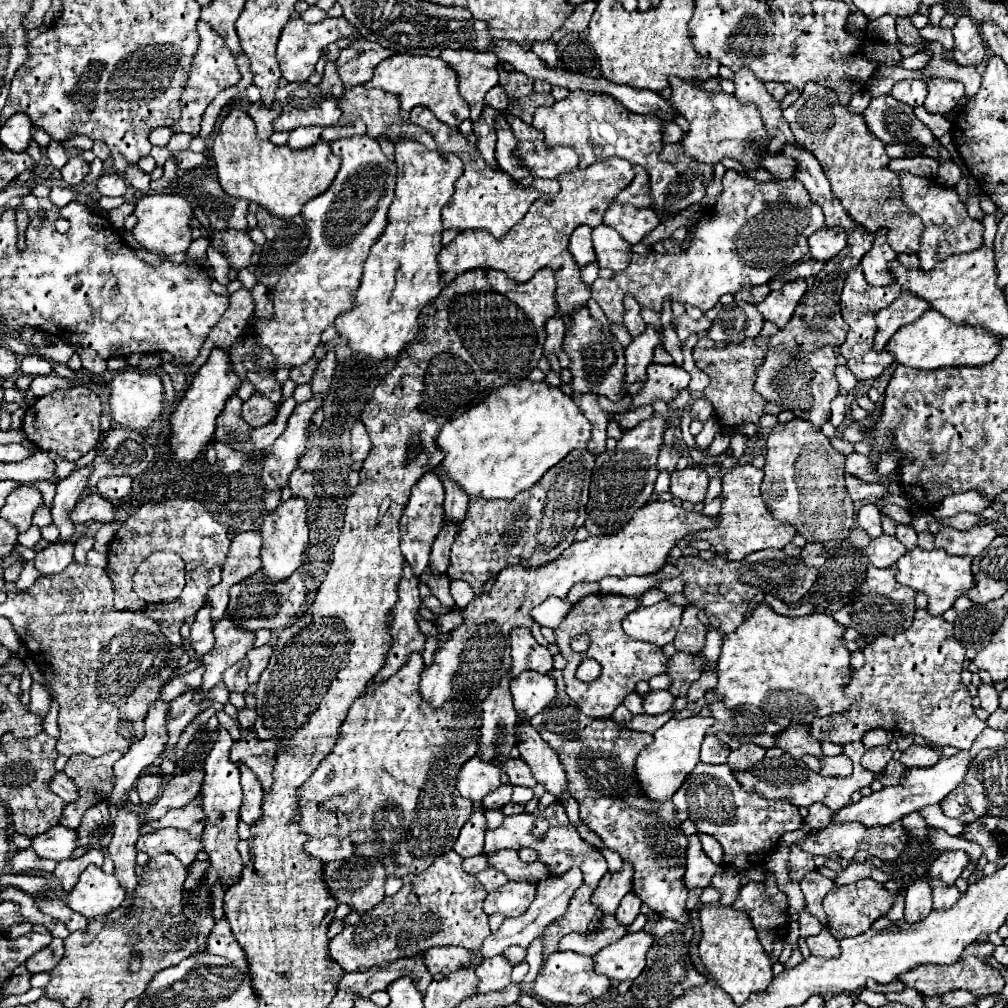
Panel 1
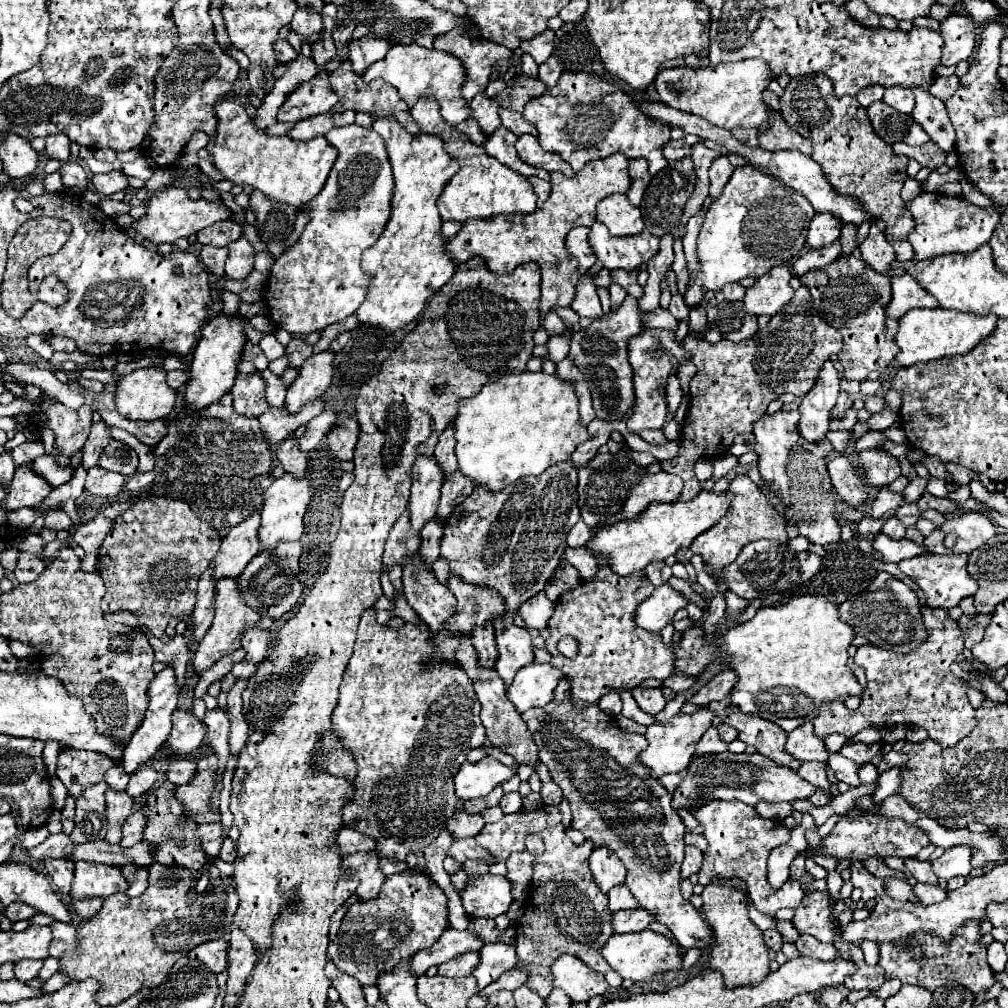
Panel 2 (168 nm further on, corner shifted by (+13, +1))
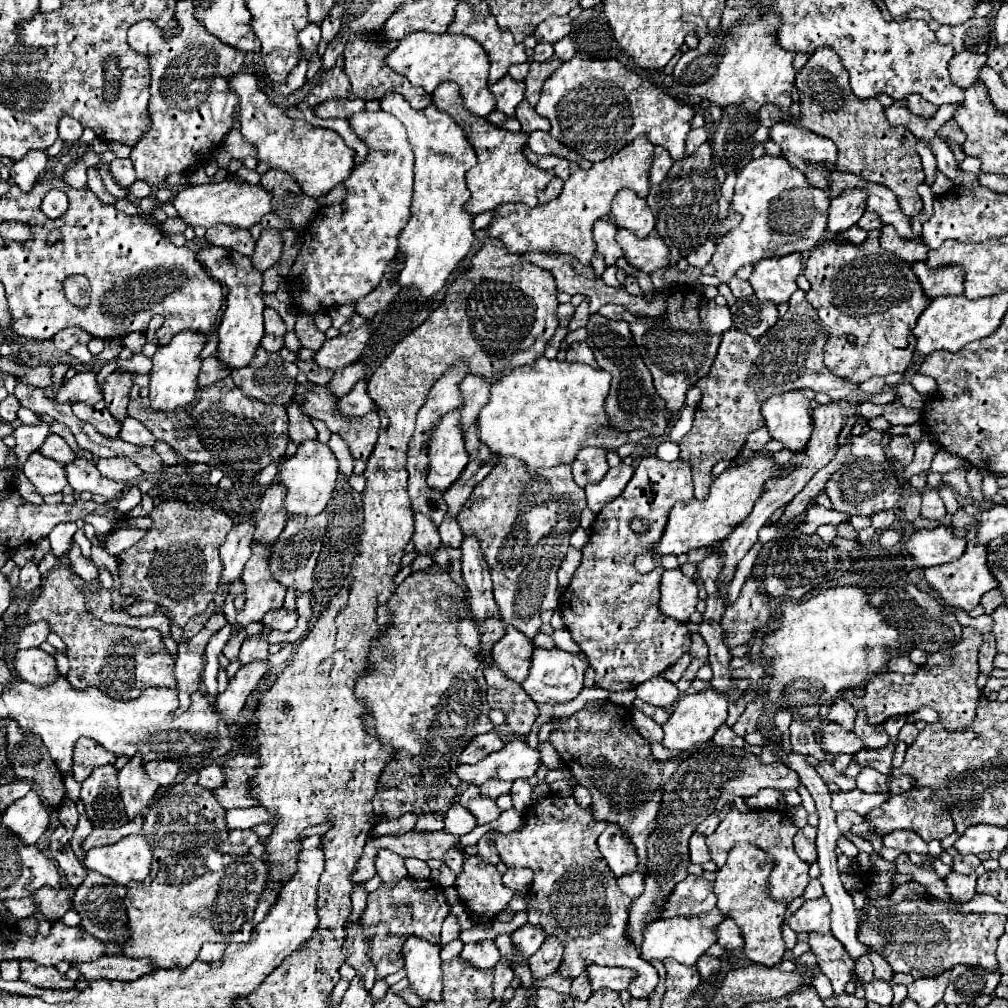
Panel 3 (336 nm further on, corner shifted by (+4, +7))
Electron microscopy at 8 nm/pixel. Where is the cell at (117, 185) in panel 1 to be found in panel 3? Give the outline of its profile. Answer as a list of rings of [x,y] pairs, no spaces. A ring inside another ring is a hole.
[[[114,159],[110,163],[110,171],[112,171],[116,183],[122,185],[124,189],[130,189],[130,185],[136,181],[136,173],[134,173],[130,159]]]

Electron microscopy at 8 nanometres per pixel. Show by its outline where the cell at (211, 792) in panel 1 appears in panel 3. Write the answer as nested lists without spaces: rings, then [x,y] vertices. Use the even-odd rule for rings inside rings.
[[[252,661],[248,665],[242,665],[238,673],[230,679],[230,685],[224,693],[216,697],[218,711],[228,719],[234,721],[236,713],[242,711],[246,697],[258,687],[258,683],[264,679],[264,675],[270,671],[268,661]]]

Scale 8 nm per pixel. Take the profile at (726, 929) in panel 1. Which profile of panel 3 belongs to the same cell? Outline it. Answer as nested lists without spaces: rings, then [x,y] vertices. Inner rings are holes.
[[[734,845],[728,853],[728,861],[716,873],[714,893],[718,899],[718,909],[738,923],[744,937],[744,955],[760,965],[774,967],[784,959],[784,941],[782,941],[782,923],[788,905],[772,901],[768,897],[768,873],[772,871],[772,857],[756,845]]]

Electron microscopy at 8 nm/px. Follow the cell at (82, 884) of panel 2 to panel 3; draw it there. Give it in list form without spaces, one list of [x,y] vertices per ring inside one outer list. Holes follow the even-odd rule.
[[[136,833],[114,845],[90,849],[84,865],[106,877],[112,877],[120,885],[126,885],[128,881],[144,881],[150,871],[150,863],[152,849],[144,841],[144,835]]]

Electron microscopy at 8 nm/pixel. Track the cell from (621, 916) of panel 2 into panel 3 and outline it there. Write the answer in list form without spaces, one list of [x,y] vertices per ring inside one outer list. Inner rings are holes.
[[[688,875],[682,883],[676,885],[670,899],[666,901],[662,919],[678,915],[700,915],[714,907],[716,907],[716,895],[712,891],[712,883],[706,881],[704,877]]]

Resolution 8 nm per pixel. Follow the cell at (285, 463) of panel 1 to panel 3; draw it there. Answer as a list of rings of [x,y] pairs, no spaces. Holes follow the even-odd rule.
[[[364,323],[364,327],[358,327],[346,335],[326,339],[322,349],[314,355],[314,359],[320,369],[338,371],[360,359],[360,353],[364,351],[368,339],[370,339],[370,323]]]

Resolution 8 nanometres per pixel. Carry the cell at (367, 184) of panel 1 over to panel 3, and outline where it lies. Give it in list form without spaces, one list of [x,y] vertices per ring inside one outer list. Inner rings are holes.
[[[360,111],[348,123],[366,143],[370,155],[344,181],[348,189],[346,199],[340,205],[324,207],[318,219],[308,225],[302,249],[290,269],[294,273],[290,277],[294,303],[310,313],[358,301],[374,291],[386,265],[396,257],[396,237],[410,217],[414,153],[404,125],[384,111]]]

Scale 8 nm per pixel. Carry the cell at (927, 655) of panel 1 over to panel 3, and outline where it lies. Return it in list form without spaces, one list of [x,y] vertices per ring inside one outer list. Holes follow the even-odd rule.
[[[964,627],[962,641],[946,651],[932,653],[928,663],[920,667],[914,675],[900,675],[900,673],[880,673],[866,683],[866,695],[862,699],[854,697],[850,691],[842,694],[844,699],[856,705],[856,711],[864,709],[868,713],[870,725],[882,725],[890,717],[910,715],[916,713],[920,707],[928,705],[940,715],[940,723],[946,729],[964,729],[972,723],[980,689],[976,687],[978,679],[978,649],[982,645],[982,635],[976,633],[972,627]]]

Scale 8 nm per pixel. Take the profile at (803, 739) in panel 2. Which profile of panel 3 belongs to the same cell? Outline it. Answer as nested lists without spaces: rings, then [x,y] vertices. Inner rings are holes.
[[[828,723],[826,727],[822,727],[822,747],[832,755],[838,753],[852,755],[864,749],[864,743],[860,741],[860,737],[856,737],[854,731],[846,731],[836,723]]]

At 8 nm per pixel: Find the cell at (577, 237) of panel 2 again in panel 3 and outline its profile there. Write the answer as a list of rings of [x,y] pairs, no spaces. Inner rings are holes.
[[[600,219],[594,223],[594,239],[596,239],[596,253],[604,255],[606,265],[614,265],[620,257],[624,257],[624,251],[616,243],[616,229],[618,225],[606,219]]]

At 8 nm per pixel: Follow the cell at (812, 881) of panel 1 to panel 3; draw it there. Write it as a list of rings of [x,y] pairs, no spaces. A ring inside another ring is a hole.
[[[810,825],[802,827],[796,833],[796,837],[794,837],[794,849],[806,863],[814,863],[816,861],[814,839],[816,839],[816,827],[810,827]]]

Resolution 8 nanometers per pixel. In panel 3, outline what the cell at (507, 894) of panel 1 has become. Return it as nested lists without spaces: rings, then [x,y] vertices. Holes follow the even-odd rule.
[[[464,853],[462,873],[456,879],[456,891],[458,891],[458,897],[462,899],[462,903],[466,905],[466,909],[470,911],[472,921],[488,923],[510,903],[514,891],[508,889],[508,887],[504,887],[500,877],[502,875],[498,873],[498,869],[492,863],[480,861],[480,855],[468,855],[468,853]]]

